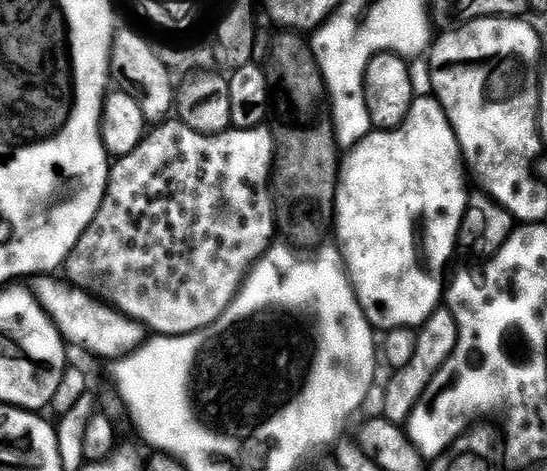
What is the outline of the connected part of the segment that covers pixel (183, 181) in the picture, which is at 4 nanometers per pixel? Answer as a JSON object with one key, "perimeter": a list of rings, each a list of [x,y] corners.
{"perimeter":[[[178,118],[168,119],[166,122],[152,127],[144,136],[143,141],[133,150],[133,154],[125,154],[118,157],[110,165],[109,175],[107,178],[107,189],[103,195],[101,206],[89,222],[85,234],[73,246],[73,250],[68,254],[65,261],[66,279],[74,287],[81,289],[83,292],[90,292],[97,300],[102,300],[105,304],[110,304],[118,312],[123,313],[131,320],[137,320],[143,325],[144,329],[160,336],[187,336],[191,332],[200,332],[202,328],[207,328],[229,306],[234,302],[235,295],[239,293],[244,281],[247,279],[252,268],[259,263],[268,248],[272,247],[271,232],[273,236],[273,224],[263,213],[263,208],[259,205],[259,200],[255,197],[255,188],[251,184],[263,184],[272,179],[273,161],[275,159],[275,138],[270,127],[260,126],[257,128],[237,128],[228,130],[210,136],[201,134],[189,126],[185,126],[182,120]]]}

